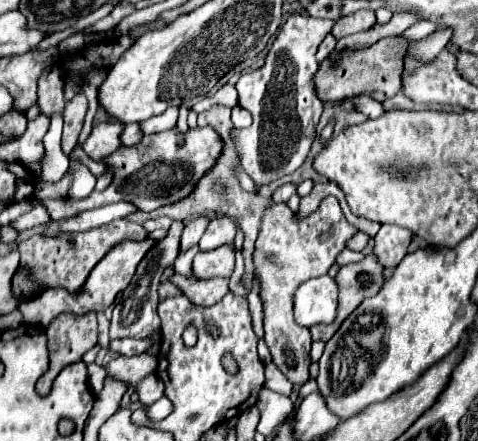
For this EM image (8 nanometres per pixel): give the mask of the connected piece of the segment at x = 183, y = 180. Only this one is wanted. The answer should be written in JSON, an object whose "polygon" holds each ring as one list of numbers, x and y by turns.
{"polygon":[[172,127,162,133,144,135,140,143,132,147,120,147,112,155,104,157,104,163,114,171,108,189,104,189,102,193,90,193,86,199,46,199,44,205,54,221,118,201,130,201,140,211,154,211,158,207,186,199,196,189,198,181,216,165,218,157,222,155,222,149,224,141,212,127,194,127,186,133,178,131,178,127]]}

